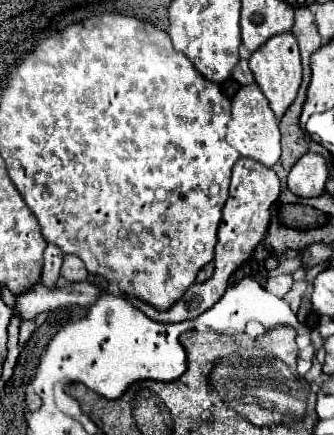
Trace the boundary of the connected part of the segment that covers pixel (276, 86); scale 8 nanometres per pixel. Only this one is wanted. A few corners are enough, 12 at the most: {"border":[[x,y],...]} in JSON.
{"border":[[292,31],[268,39],[250,71],[276,119],[302,83]]}

